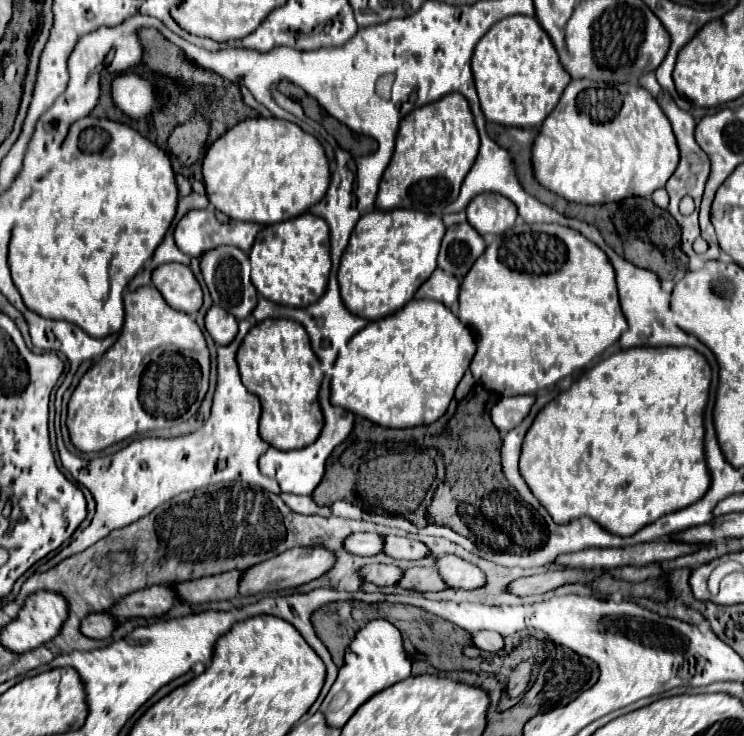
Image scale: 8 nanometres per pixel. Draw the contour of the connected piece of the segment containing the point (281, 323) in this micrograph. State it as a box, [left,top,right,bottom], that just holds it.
[238,319,324,449]

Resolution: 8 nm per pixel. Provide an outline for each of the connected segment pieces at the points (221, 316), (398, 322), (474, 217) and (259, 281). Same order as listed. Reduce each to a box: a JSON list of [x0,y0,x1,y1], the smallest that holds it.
[[206,305,238,345],[330,299,474,427],[466,193,516,244],[250,213,332,307]]

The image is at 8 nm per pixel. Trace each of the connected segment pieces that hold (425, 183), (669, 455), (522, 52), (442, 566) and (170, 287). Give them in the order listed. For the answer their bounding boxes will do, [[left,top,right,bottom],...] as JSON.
[[376,95,480,215],[520,347,712,535],[472,15,572,127],[438,555,486,589],[152,263,202,315]]

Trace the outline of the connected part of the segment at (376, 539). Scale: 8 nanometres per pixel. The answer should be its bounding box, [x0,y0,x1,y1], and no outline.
[346,533,384,555]

